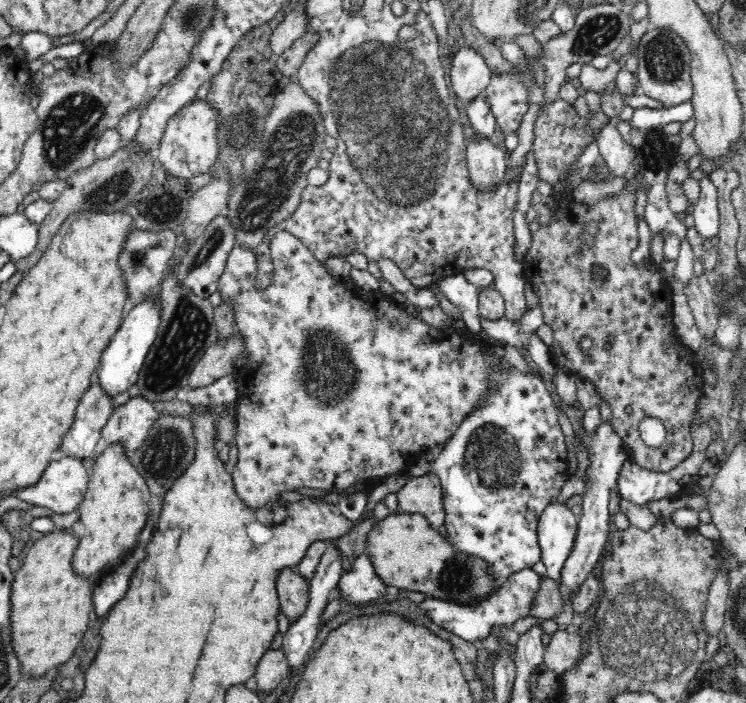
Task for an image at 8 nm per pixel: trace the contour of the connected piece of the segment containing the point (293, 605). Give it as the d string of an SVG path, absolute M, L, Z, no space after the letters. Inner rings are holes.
M284 568L276 580L276 588L281 613L290 625L294 625L308 608L309 583L297 574L296 569Z

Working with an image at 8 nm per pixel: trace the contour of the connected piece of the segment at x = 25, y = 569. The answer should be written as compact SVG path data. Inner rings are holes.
M72 529L65 530L52 530L48 534L45 534L40 539L37 539L33 542L32 547L29 549L29 552L22 563L22 566L18 571L14 573L14 582L12 582L12 643L14 651L20 660L20 666L24 674L30 674L30 676L44 676L50 670L50 668L58 667L62 665L75 654L75 651L78 649L78 646L83 640L84 634L87 632L89 626L89 620L91 619L91 611L93 610L93 600L92 600L92 584L88 580L84 580L84 576L78 575L74 569L72 569L72 560L74 552L79 544L79 539L74 535Z

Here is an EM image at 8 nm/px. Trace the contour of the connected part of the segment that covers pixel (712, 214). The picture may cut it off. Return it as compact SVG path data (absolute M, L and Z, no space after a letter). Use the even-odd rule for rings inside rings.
M710 178L702 181L702 196L698 203L689 211L694 219L694 230L702 239L703 248L708 248L707 243L718 238L720 226L720 210L718 209L718 198L716 188Z

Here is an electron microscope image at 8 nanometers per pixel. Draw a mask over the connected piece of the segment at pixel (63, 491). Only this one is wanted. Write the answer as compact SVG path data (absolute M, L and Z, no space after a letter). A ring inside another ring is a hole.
M61 456L60 461L52 461L47 466L40 480L27 487L20 487L19 490L14 490L10 494L33 507L48 508L51 512L68 514L79 508L87 491L88 480L90 478L82 461Z

